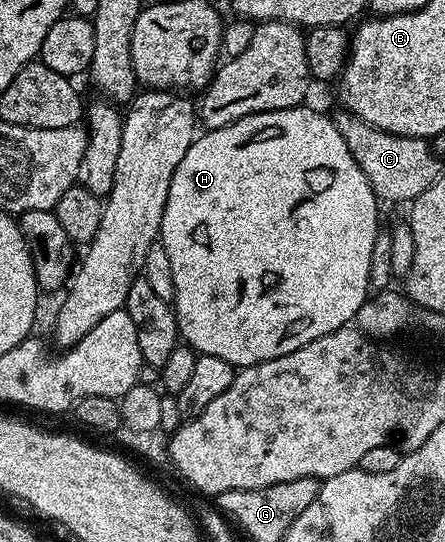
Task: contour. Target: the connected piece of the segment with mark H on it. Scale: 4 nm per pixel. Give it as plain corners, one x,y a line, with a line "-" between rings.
310,104
293,106
283,110
269,110
259,114
249,114
243,118
238,118
224,128
199,133
195,137
193,144
188,148
188,152
184,152
184,160
180,160
180,164
176,164
172,184
168,188
168,204
164,204
164,220
162,221
162,233
160,235
161,244
168,252
168,260
172,260
172,282
176,284
172,305
174,315
178,318
178,333
181,341
185,345
191,346
198,354
220,356
220,360
228,360
228,364
241,368
243,366
254,366
257,362
263,362
264,360
272,360
276,356
288,356
288,352
296,352
296,348
304,348
304,344
312,344
312,340
320,340
320,336
328,336
328,332
336,332
341,326
351,325
360,312
361,306
367,302
372,294
370,269
374,266
374,249
376,248
376,240
380,236
380,229
378,230
378,206
380,207
380,199
375,194
372,184
368,184
368,176
364,176
360,164
356,164
356,156
348,148
344,136
340,136
337,121
333,117
329,118
328,115
321,114
318,110
313,110

